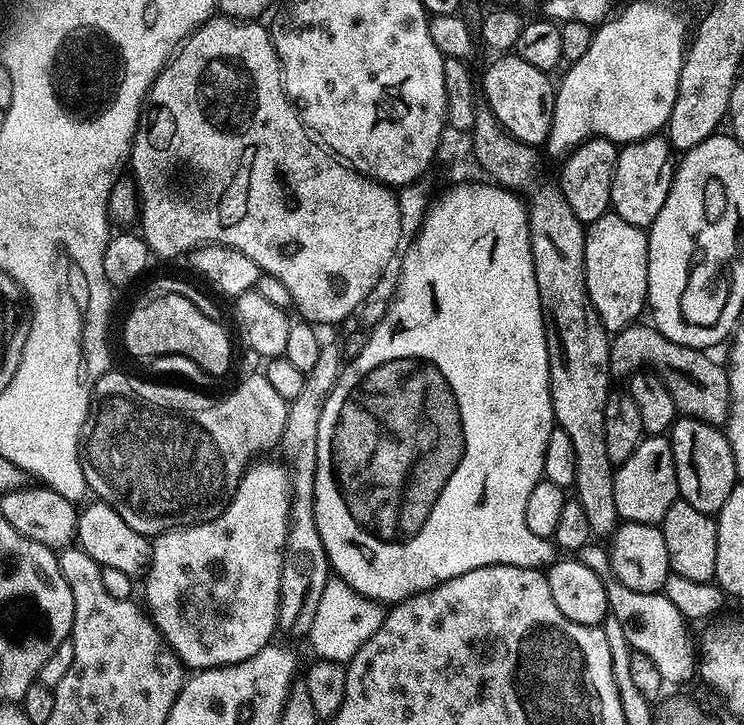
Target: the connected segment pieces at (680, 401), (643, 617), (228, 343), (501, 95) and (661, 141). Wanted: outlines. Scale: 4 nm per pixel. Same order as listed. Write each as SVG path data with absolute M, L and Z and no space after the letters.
M648 322L630 324L611 337L608 346L608 371L613 377L631 377L647 370L653 372L670 390L680 416L692 416L707 424L723 425L728 419L728 374L723 363L711 360L707 351L670 342Z
M615 578L607 581L606 586L609 611L620 621L631 649L646 654L667 685L682 684L694 678L698 670L696 644L690 636L688 621L674 604L663 593L630 590Z
M166 293L164 295L153 296L146 299L145 304L140 304L128 317L124 320L124 348L132 356L185 356L192 364L197 364L204 372L209 372L212 376L224 376L228 372L228 367L232 364L232 340L228 337L228 332L223 328L223 323L220 320L214 318L206 318L205 314L202 314L201 310L198 310L197 306L194 306L193 302L190 302L189 298L179 296L174 293Z
M500 54L484 72L483 103L498 118L498 122L511 136L524 144L540 146L552 132L552 123L557 119L554 114L556 88L549 73L530 66L522 57L515 54Z
M663 135L647 136L644 140L633 140L631 144L623 145L616 154L611 211L634 226L647 229L654 222L658 210L662 210L666 194L670 194L673 171L674 149Z

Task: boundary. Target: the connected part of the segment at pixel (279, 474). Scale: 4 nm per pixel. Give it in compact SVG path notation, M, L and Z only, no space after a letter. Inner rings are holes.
M256 462L249 467L248 471L245 472L240 484L236 487L236 492L232 496L232 501L225 506L224 513L218 518L214 518L210 522L205 524L195 524L192 528L175 528L173 532L163 532L162 535L155 537L150 544L150 559L146 569L146 577L148 581L144 584L144 596L148 599L146 603L147 611L150 613L152 623L156 625L158 631L164 635L164 641L168 643L172 649L176 651L176 657L182 661L182 663L192 670L203 670L206 668L218 668L222 664L237 664L242 662L246 658L250 658L254 654L258 654L258 650L269 647L273 643L272 635L277 635L278 632L278 617L280 615L280 579L282 578L282 562L284 561L284 547L286 546L286 534L288 533L288 498L290 495L290 489L288 487L288 474L287 471L279 463L276 464L260 464L264 462Z

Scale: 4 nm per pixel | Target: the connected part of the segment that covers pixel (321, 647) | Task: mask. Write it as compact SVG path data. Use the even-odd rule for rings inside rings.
M330 578L326 582L326 590L322 590L318 614L314 614L314 626L310 626L307 643L312 643L315 655L321 660L347 662L375 634L378 626L382 626L385 611L381 601L358 594L358 590L354 590L345 580Z

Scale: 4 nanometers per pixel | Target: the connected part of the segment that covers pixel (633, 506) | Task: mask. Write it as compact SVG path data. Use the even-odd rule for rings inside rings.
M667 435L649 436L644 439L613 471L614 478L614 506L618 506L620 520L629 524L654 524L659 525L664 519L666 510L680 495L678 478L674 470L674 454L672 442Z

